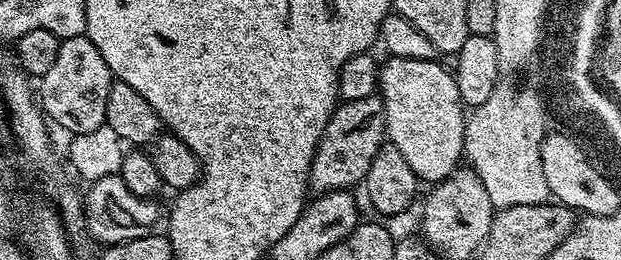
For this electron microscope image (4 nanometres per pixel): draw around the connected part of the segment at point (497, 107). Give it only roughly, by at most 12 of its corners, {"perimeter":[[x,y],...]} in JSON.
{"perimeter":[[498,84],[465,118],[464,160],[497,211],[543,205],[545,109]]}

